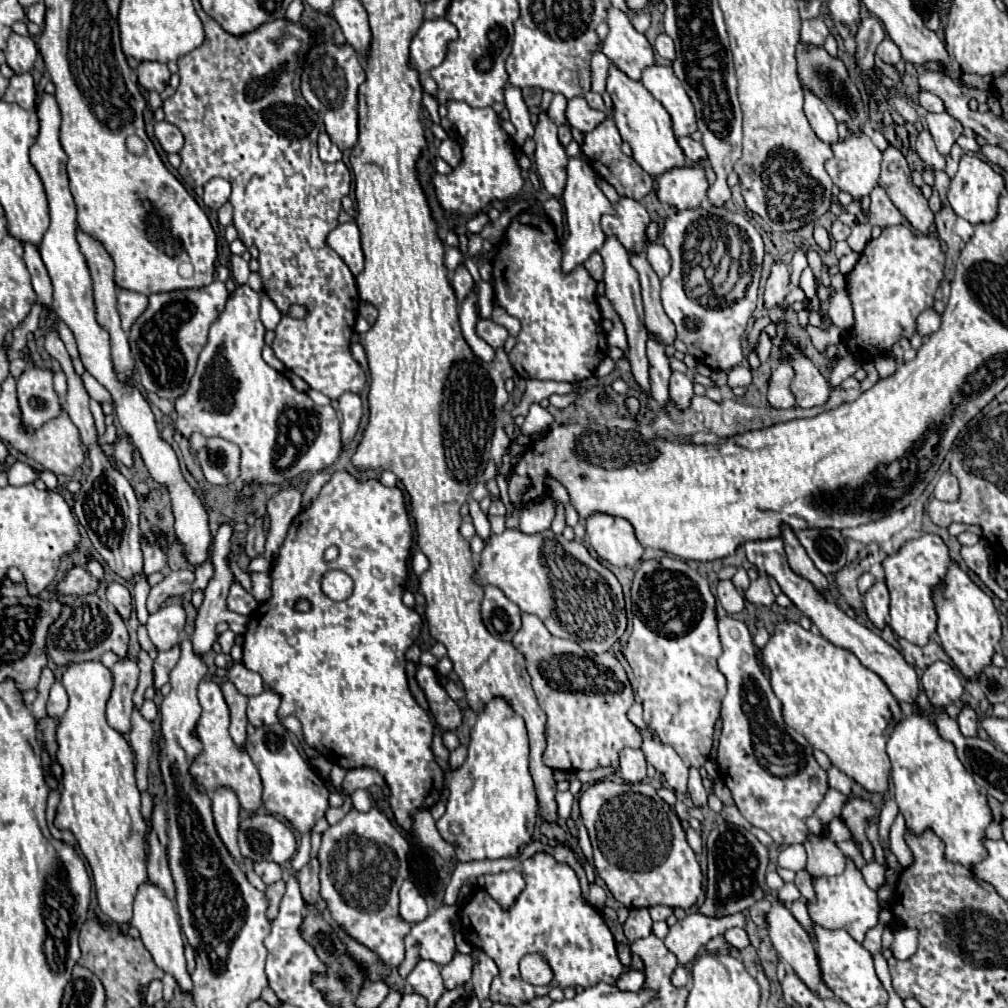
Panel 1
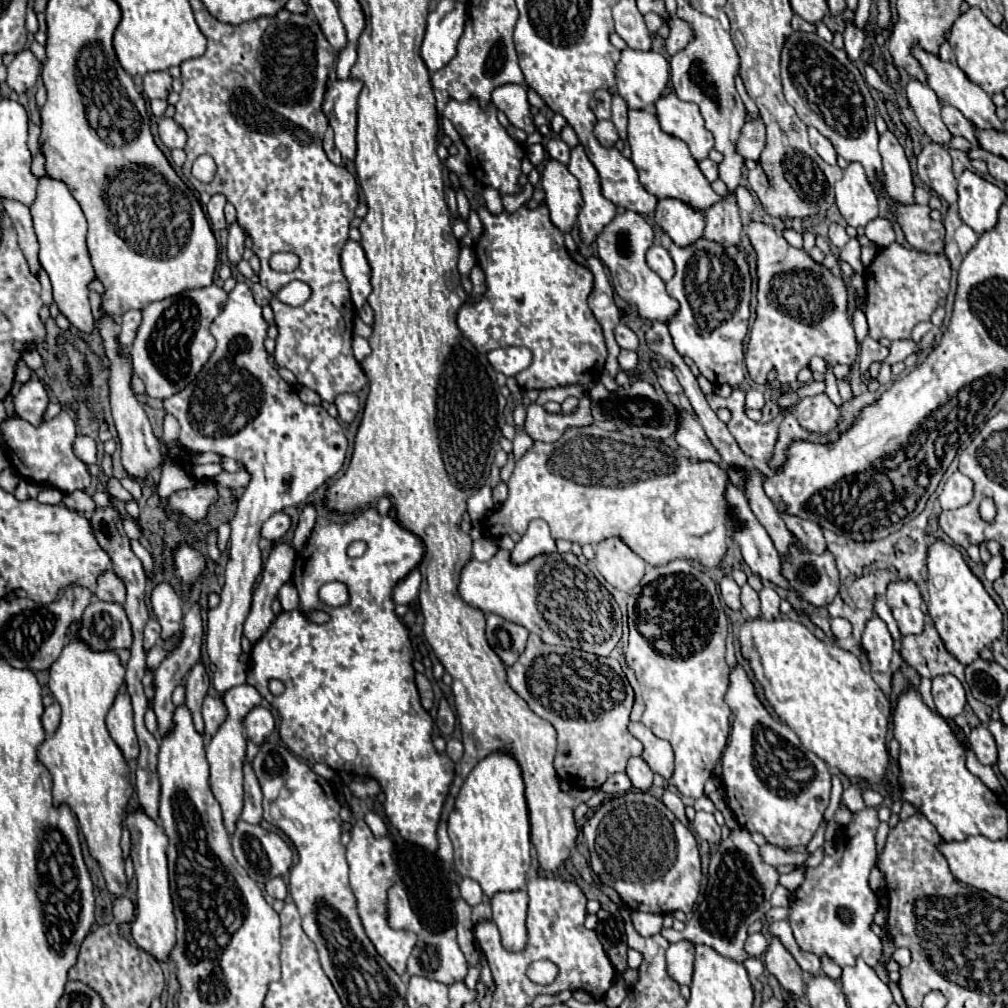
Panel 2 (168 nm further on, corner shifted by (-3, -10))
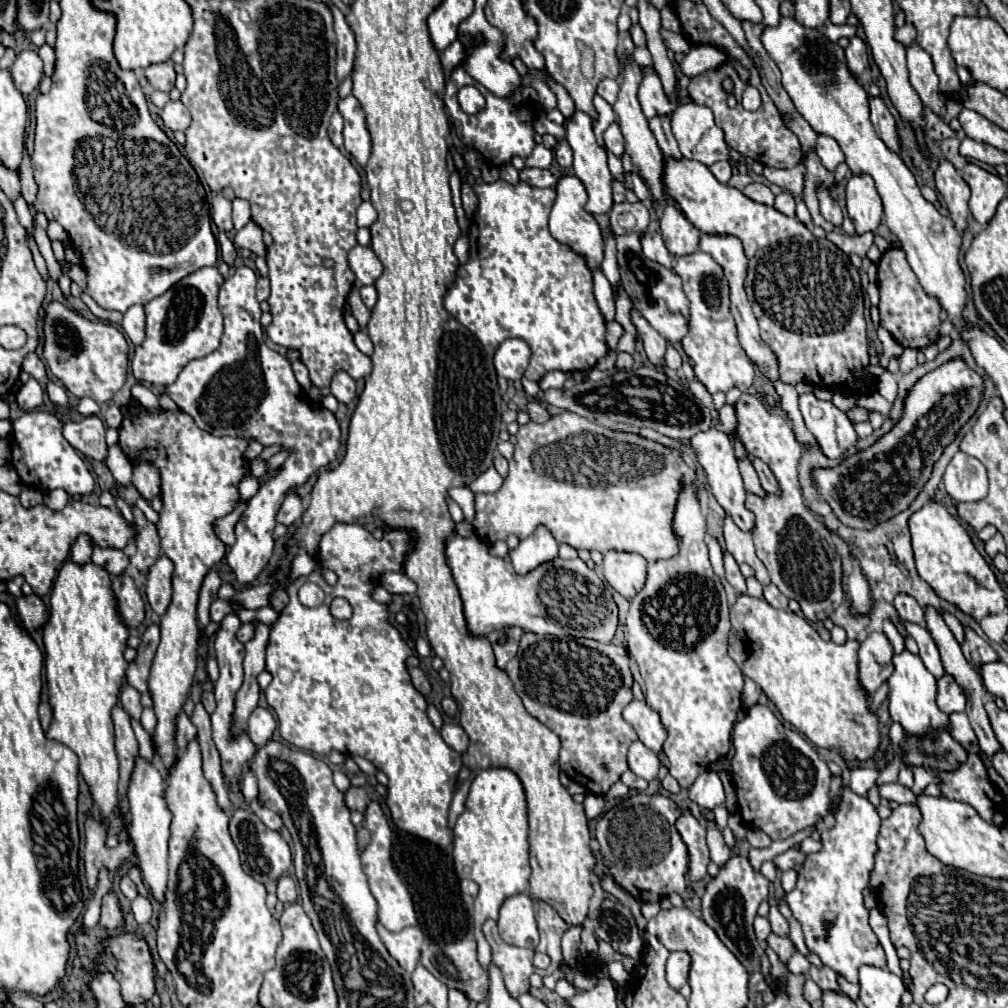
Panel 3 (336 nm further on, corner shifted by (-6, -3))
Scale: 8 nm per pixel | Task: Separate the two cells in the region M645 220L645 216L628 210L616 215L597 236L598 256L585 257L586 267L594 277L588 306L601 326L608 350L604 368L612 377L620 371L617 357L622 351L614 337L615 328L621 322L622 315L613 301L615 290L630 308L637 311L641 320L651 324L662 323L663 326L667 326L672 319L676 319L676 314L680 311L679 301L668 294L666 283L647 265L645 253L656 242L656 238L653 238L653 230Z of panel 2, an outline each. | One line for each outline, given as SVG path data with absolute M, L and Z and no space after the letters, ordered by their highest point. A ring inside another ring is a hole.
M628 210L616 215L597 236L598 259L606 267L614 291L616 290L630 308L637 311L641 320L667 326L672 319L676 319L680 304L668 294L663 279L647 265L645 253L656 242L656 238L653 238L653 230L645 220L645 216Z
M587 256L585 262L586 267L593 273L594 277L592 292L588 296L588 306L601 326L608 350L608 358L605 361L604 368L608 374L615 377L620 371L617 357L622 348L618 346L615 340L614 331L617 324L621 322L622 313L613 301L614 287L612 287L609 273L604 264L601 263L598 256Z

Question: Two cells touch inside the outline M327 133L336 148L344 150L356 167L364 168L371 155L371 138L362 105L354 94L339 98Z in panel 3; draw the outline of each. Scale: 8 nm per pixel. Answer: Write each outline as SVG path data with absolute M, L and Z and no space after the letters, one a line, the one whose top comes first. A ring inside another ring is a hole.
M354 94L339 98L337 110L343 118L344 152L362 169L371 155L371 138L365 113Z
M338 110L332 114L327 133L330 139L332 140L332 143L336 146L336 148L338 148L339 150L344 150L343 118L342 114L339 113Z

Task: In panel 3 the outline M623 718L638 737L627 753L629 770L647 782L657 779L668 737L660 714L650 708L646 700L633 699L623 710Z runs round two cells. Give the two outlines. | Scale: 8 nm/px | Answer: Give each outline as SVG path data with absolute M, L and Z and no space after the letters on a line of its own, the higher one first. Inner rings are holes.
M633 699L623 710L623 718L647 749L662 757L668 731L662 725L660 714L650 708L646 700Z
M640 740L631 743L627 753L627 761L629 770L647 782L657 779L659 768L663 763L662 757L647 749Z

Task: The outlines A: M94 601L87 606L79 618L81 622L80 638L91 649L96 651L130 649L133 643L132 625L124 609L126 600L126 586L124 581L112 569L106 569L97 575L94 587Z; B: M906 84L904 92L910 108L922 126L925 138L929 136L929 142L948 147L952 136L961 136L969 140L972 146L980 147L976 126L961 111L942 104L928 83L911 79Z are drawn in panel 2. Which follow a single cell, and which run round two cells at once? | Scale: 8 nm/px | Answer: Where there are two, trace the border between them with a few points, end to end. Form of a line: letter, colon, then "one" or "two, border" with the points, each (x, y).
A: two, border (95, 598), (116, 601), (123, 605)
B: two, border (943, 104), (940, 109), (940, 116), (945, 127), (952, 135)

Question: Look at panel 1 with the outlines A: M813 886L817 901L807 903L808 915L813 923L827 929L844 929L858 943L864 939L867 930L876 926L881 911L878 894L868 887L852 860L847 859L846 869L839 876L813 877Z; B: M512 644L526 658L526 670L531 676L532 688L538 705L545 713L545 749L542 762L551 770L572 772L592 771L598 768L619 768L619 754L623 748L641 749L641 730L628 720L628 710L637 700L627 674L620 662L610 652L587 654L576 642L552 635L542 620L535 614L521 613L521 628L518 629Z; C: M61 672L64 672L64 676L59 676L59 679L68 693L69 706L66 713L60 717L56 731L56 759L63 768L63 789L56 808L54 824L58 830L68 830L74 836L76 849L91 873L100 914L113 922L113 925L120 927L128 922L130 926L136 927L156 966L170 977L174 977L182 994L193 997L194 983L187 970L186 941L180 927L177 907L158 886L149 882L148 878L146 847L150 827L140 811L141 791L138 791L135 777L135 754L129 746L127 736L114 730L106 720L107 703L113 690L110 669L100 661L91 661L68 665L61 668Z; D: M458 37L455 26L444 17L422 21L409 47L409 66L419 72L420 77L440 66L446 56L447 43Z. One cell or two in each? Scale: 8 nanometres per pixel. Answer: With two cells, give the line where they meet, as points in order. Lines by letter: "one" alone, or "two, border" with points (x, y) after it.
A: one
B: one
C: two, border (148, 881), (143, 883), (135, 893), (130, 922)
D: one

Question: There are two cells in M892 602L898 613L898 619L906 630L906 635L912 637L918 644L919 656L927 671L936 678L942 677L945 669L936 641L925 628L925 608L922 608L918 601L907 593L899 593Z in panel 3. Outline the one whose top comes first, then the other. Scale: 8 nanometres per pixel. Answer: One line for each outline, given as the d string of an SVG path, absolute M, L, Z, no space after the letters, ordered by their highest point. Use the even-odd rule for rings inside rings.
M899 593L892 602L898 613L899 620L925 626L925 608L922 608L912 595Z
M899 620L906 630L906 635L914 639L919 647L919 656L928 672L934 677L939 678L944 675L945 669L941 661L939 649L936 641L933 640L932 634L927 631L925 626L909 623L909 621Z

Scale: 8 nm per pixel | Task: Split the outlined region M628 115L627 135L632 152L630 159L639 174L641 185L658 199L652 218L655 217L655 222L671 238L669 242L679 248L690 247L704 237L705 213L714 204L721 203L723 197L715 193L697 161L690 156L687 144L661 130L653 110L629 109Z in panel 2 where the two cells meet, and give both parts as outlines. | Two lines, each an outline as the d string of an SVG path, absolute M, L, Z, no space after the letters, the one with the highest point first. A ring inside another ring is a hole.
M628 110L627 125L628 144L631 147L631 161L639 174L641 185L657 199L674 199L689 205L693 211L707 213L714 204L721 203L722 196L714 188L690 151L683 142L674 136L666 135L660 128L658 118L653 110Z
M658 199L657 207L652 214L655 222L669 236L669 242L679 248L693 245L704 237L705 213L693 211L689 205L674 199Z

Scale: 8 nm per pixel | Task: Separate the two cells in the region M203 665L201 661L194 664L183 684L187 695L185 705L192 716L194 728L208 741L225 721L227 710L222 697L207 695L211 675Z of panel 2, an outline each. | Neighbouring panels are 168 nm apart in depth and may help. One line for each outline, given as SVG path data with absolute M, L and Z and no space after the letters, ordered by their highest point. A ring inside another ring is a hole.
M201 661L194 664L183 683L187 695L186 708L189 710L190 716L192 716L195 730L202 735L204 735L202 704L211 683L211 675L203 665Z
M205 695L202 704L202 718L204 723L204 739L208 741L217 728L223 724L227 716L222 697Z

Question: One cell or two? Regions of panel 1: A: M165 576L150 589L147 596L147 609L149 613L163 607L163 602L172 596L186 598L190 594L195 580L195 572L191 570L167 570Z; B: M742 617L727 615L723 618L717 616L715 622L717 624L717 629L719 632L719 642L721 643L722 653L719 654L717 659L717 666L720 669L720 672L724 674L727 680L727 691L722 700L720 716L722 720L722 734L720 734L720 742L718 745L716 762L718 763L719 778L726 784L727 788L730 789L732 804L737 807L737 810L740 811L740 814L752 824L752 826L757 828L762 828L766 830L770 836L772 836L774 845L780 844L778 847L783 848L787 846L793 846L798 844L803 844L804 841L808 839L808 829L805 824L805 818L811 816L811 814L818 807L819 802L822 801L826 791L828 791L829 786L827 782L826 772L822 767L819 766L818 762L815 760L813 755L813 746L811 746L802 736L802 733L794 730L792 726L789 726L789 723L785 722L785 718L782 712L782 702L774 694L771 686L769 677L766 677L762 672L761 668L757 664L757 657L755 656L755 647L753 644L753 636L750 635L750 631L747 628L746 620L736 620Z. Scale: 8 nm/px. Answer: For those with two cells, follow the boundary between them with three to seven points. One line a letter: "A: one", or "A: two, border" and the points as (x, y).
A: one
B: one

